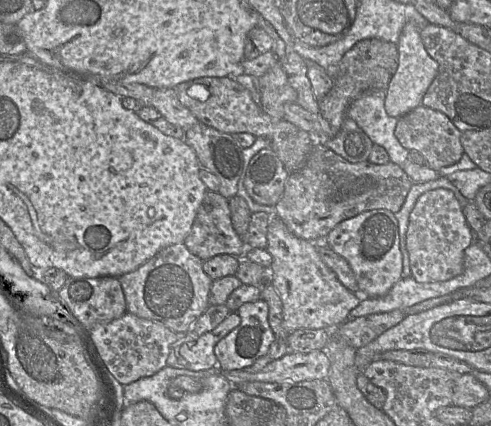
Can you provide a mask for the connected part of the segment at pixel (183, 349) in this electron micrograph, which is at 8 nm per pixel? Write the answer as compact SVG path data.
M230 312L226 319L224 319L216 328L201 336L190 333L189 331L185 334L178 334L178 339L171 345L166 366L192 371L207 370L216 366L218 361L214 354L215 345L235 329L240 324L240 321L241 318L237 312Z

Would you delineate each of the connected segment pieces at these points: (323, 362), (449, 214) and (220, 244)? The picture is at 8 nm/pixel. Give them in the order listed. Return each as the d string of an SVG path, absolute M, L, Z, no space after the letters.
M325 350L308 353L288 352L281 358L268 363L261 371L224 371L225 378L235 387L243 382L294 383L307 380L326 379L330 360Z
M438 188L423 193L410 213L406 232L412 277L420 283L450 280L464 270L464 252L474 242L462 205L451 190Z
M209 190L205 193L191 230L183 243L192 254L198 256L203 261L219 254L243 257L247 250L245 241L233 227L229 199L222 196L219 192Z

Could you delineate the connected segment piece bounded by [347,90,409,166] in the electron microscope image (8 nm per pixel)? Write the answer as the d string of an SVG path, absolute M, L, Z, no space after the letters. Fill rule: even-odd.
M368 92L351 103L347 117L351 118L375 145L383 147L390 162L402 166L409 159L409 151L395 137L398 118L389 116L384 108L386 92Z

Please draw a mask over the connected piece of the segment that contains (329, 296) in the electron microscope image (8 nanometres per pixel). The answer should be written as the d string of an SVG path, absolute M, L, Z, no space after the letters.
M272 215L266 249L272 256L269 280L282 301L282 326L288 333L304 328L335 330L349 319L361 296L347 289L322 261L315 241L296 237L281 219Z

